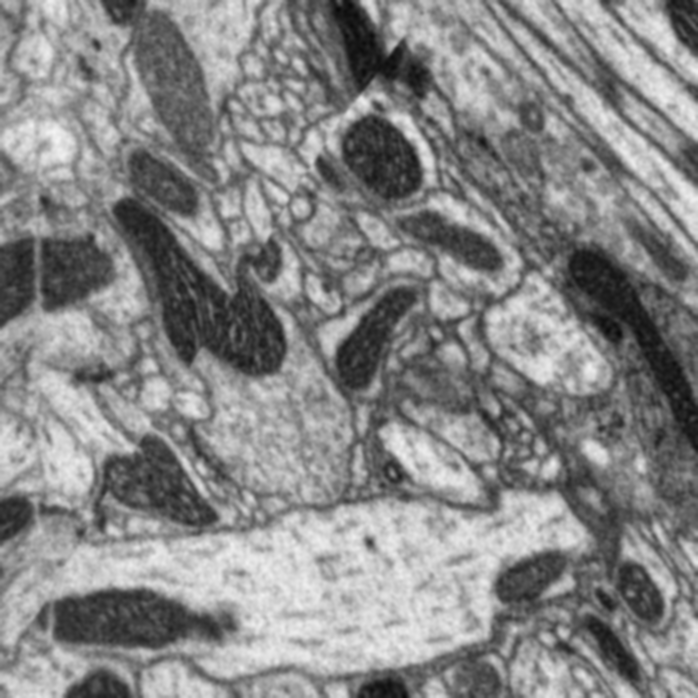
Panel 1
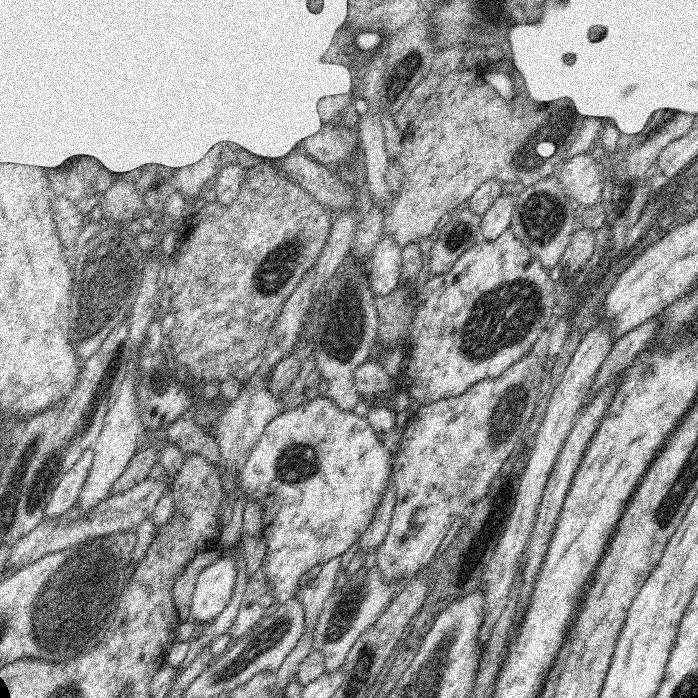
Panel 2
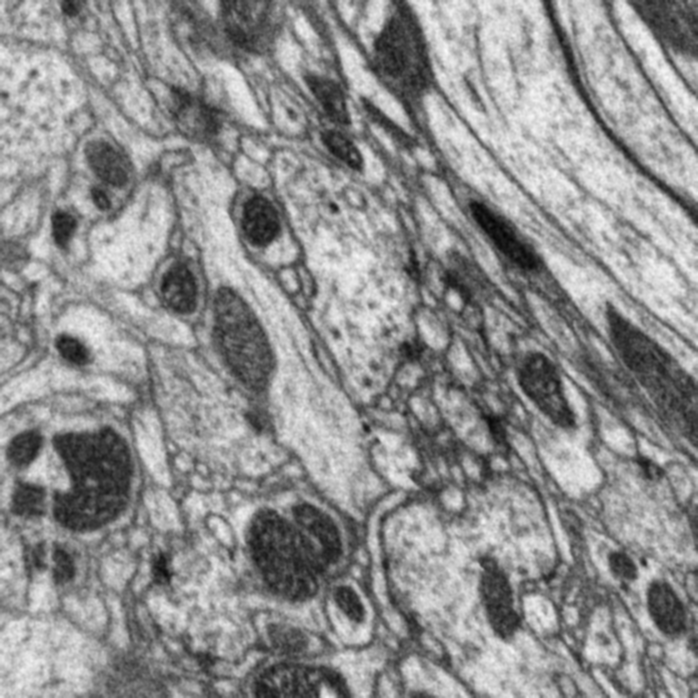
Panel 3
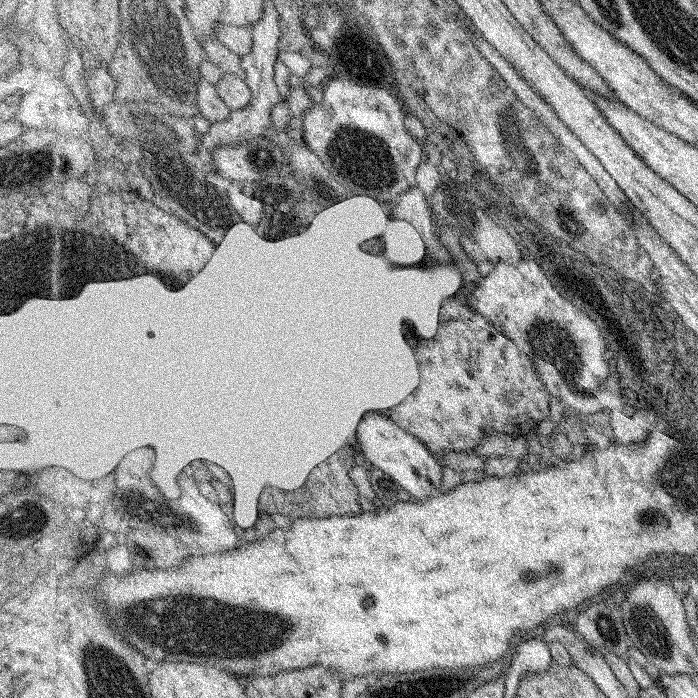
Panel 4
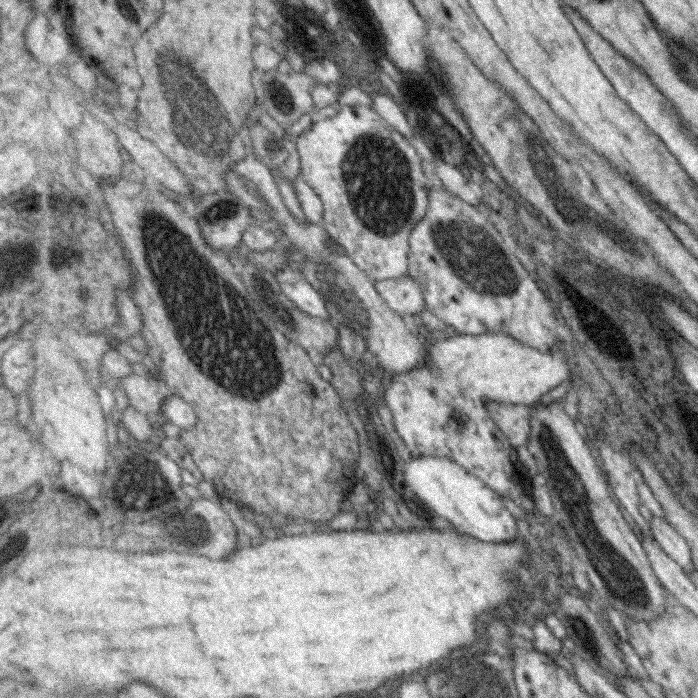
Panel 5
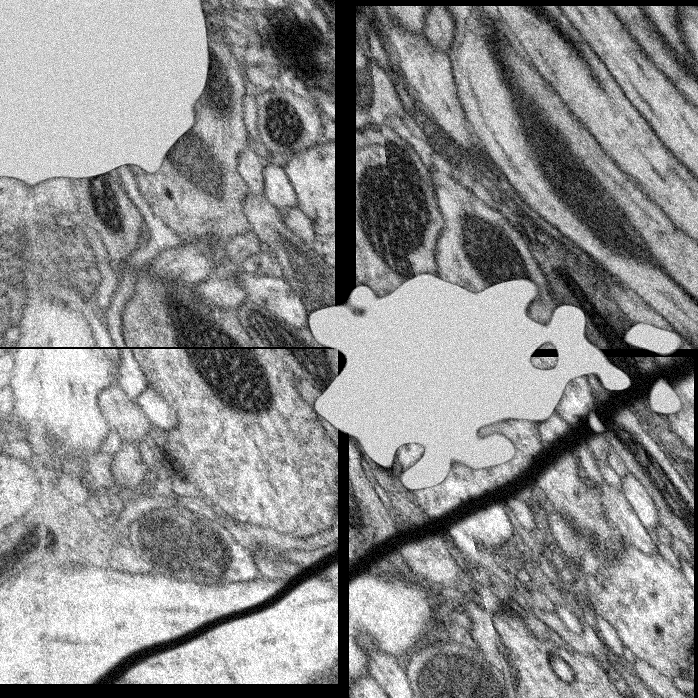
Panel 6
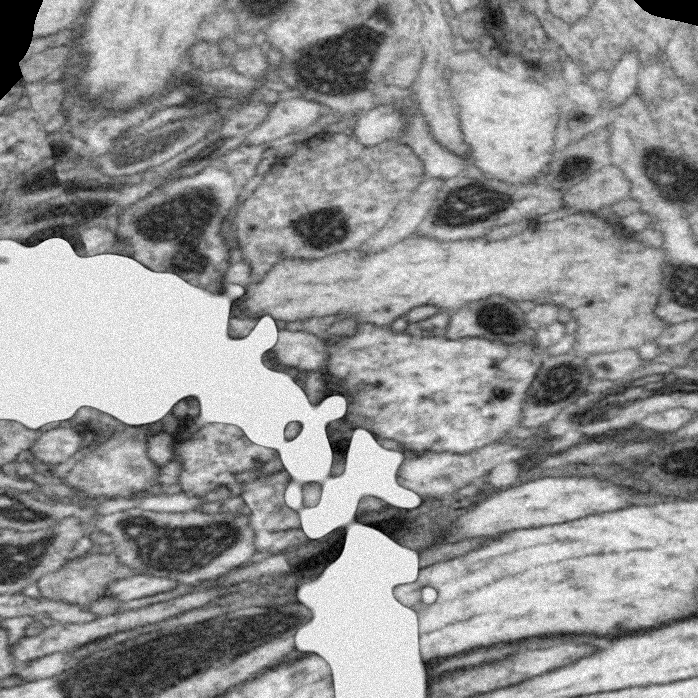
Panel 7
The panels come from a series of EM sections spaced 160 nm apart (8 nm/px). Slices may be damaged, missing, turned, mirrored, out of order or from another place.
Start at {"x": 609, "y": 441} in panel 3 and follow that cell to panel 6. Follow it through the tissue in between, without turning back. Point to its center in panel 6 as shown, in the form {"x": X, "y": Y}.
{"x": 643, "y": 501}

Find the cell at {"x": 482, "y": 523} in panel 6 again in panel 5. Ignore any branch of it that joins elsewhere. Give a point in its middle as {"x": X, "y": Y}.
{"x": 467, "y": 502}

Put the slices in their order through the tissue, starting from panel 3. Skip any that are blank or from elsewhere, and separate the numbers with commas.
3, 7, 2, 6, 5, 1, 4

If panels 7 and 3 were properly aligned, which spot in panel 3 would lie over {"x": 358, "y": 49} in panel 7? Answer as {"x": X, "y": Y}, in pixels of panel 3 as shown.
{"x": 78, "y": 445}

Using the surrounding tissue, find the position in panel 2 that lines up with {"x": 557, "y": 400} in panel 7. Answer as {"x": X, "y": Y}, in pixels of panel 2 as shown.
{"x": 546, "y": 247}

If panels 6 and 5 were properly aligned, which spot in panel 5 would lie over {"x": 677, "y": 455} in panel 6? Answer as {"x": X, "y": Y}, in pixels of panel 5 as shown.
{"x": 697, "y": 483}

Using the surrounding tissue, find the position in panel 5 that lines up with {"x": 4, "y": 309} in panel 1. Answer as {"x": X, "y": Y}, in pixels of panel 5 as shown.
{"x": 11, "y": 298}

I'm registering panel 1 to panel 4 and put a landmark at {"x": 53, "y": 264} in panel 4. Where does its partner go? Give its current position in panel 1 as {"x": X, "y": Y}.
{"x": 35, "y": 269}

